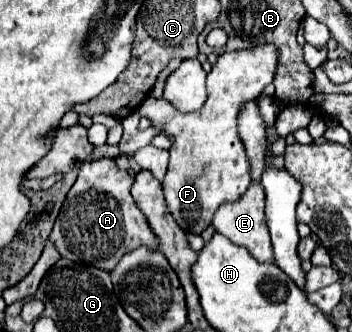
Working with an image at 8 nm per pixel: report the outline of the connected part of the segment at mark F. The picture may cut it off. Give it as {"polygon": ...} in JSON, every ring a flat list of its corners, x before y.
{"polygon":[[257,44,253,48,223,52,207,74,209,98,201,110,181,114,171,104,165,104,165,100,151,96,137,108,141,116,147,116,153,124,163,128,163,134,175,136,175,144,169,150,169,170,161,186,171,216,185,232,201,234,223,202,239,200,249,188,249,160,237,132,237,112,243,102,255,100,263,88,273,82,277,60,279,54,275,44]]}

